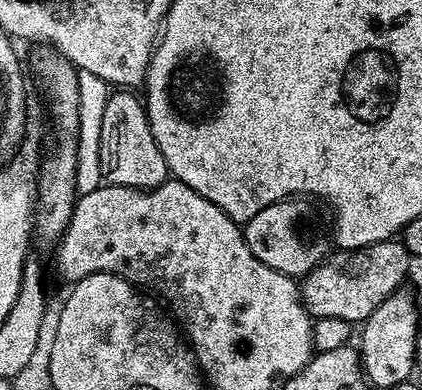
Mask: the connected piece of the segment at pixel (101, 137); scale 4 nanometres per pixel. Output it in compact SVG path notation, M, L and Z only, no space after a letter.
M118 88L102 106L102 119L98 122L98 170L111 186L154 190L167 181L166 161L152 136L146 116L146 103L137 93Z

